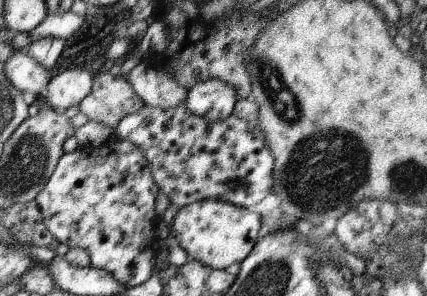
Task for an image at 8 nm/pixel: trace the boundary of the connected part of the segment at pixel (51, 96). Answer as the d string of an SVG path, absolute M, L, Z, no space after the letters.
M68 68L50 77L42 94L52 109L62 113L70 106L76 106L90 92L92 79L92 71Z

